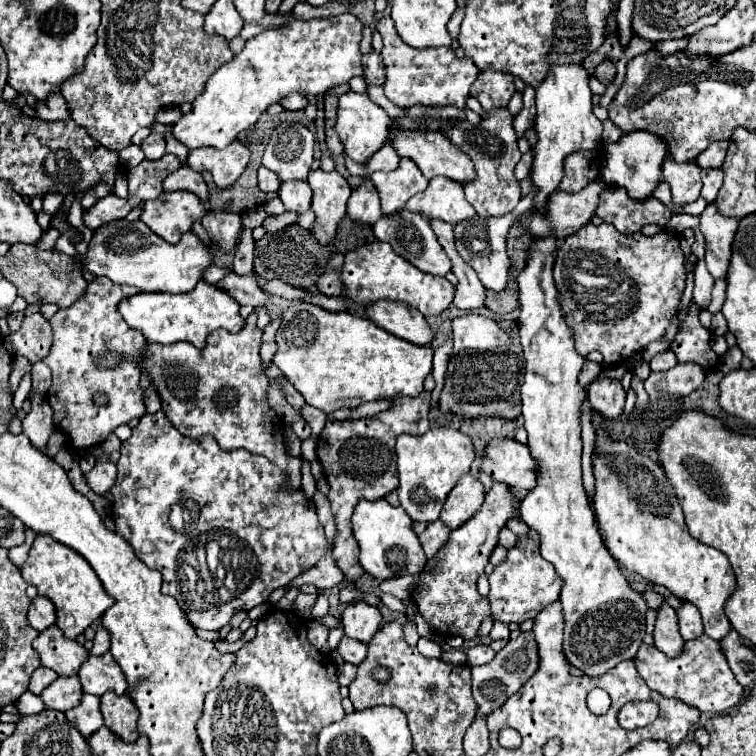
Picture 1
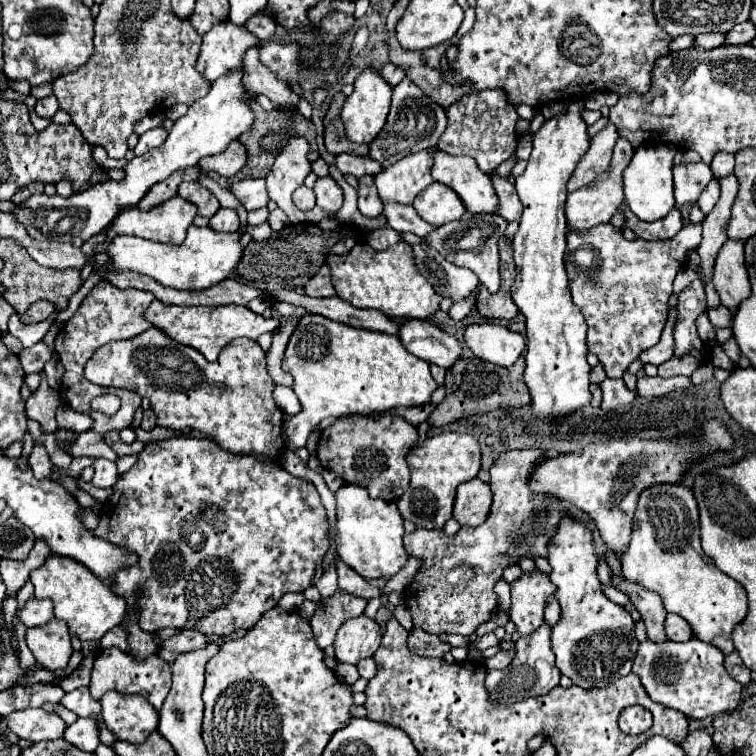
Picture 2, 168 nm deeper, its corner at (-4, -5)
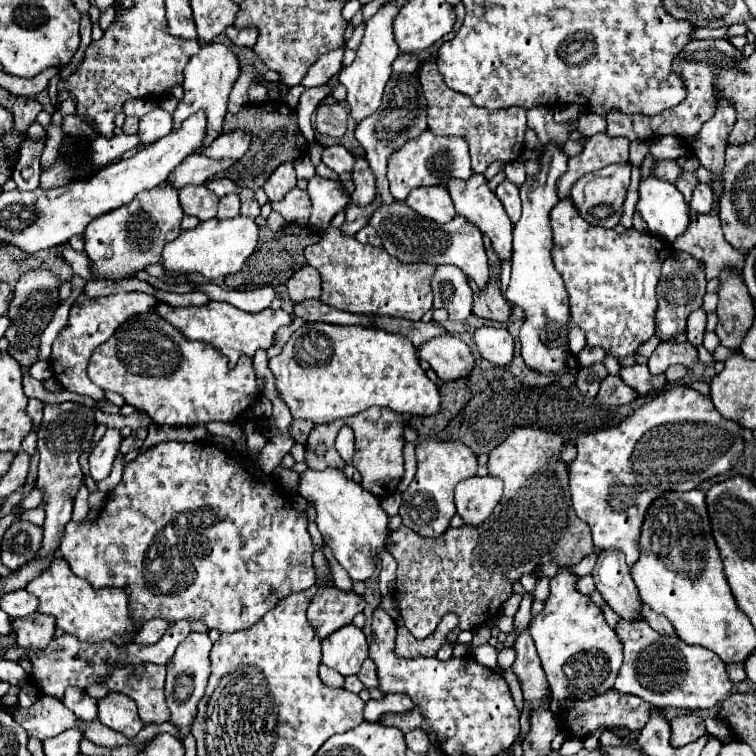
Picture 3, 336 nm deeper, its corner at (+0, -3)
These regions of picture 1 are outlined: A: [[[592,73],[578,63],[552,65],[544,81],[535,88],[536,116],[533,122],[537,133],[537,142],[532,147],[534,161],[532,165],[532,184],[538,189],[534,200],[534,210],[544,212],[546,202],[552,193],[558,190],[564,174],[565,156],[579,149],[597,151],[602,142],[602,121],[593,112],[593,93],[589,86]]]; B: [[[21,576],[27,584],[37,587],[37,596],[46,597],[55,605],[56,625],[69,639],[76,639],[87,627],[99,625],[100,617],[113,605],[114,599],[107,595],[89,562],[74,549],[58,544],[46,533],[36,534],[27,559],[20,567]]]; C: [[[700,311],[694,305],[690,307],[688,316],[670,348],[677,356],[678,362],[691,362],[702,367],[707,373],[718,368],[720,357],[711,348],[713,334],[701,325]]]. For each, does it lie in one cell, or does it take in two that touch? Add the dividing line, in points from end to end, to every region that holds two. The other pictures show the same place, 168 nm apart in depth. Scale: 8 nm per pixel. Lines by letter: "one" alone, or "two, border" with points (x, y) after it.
A: one
B: one
C: one

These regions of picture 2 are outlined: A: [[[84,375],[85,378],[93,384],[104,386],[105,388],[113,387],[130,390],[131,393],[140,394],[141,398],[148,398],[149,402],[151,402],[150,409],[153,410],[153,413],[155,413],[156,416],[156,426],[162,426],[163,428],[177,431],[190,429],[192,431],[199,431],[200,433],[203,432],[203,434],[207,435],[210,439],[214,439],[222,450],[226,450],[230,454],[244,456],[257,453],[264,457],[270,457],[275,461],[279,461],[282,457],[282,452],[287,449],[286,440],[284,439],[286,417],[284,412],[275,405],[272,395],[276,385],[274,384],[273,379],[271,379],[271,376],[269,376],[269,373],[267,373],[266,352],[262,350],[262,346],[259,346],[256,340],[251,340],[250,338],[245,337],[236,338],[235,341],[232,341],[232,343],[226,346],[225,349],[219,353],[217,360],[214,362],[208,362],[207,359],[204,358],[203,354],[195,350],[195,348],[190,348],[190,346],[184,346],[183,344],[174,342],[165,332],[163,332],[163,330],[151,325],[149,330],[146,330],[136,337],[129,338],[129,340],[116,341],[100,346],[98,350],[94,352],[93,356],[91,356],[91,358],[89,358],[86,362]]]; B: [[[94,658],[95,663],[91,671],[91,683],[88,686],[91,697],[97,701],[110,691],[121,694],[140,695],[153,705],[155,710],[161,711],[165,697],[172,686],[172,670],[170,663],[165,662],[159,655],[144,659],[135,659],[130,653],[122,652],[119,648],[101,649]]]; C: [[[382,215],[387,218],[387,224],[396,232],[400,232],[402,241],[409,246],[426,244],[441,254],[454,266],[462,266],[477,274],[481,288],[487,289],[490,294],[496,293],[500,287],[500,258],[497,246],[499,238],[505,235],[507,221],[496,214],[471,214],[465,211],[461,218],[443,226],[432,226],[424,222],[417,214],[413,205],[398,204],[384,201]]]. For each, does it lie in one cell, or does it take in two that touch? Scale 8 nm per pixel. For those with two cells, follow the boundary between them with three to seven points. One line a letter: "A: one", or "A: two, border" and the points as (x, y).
A: one
B: one
C: two, border (436, 227), (422, 236), (409, 231), (402, 231), (400, 233)

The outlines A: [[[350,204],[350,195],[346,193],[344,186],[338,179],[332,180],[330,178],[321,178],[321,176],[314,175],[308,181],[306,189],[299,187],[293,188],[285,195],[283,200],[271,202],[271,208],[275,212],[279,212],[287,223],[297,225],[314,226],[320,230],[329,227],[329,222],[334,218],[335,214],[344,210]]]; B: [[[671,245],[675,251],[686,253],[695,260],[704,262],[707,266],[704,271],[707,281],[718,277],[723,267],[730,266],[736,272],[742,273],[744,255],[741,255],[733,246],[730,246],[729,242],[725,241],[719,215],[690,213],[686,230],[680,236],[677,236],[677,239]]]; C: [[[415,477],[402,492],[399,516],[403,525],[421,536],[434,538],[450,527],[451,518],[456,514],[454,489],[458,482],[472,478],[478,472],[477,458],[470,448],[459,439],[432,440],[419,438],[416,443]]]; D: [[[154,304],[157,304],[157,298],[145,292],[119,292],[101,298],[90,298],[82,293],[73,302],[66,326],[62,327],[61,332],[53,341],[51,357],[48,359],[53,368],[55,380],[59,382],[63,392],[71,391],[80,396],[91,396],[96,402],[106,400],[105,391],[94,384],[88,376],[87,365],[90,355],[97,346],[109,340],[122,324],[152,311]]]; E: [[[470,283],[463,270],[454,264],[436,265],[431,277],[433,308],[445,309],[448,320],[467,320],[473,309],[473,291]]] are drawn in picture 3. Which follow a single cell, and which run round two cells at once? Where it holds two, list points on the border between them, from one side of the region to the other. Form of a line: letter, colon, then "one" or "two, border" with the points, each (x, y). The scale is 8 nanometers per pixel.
A: two, border (306, 188), (311, 205), (308, 219), (310, 223)
B: one
C: one
D: one
E: one

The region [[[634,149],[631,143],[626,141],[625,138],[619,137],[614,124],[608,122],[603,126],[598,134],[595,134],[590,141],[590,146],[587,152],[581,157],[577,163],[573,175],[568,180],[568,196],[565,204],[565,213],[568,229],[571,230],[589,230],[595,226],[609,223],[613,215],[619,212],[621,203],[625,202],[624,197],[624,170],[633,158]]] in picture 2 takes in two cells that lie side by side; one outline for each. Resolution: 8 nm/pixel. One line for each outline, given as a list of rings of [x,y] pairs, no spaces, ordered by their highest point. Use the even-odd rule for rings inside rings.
[[[611,122],[605,124],[603,130],[595,134],[587,152],[581,157],[572,177],[568,180],[568,193],[592,184],[600,174],[604,174],[608,170],[618,138],[619,134]]]
[[[619,137],[615,143],[612,162],[604,174],[594,180],[592,184],[579,188],[568,193],[565,213],[568,229],[571,230],[589,230],[595,226],[609,223],[613,215],[619,212],[621,203],[625,202],[624,197],[624,170],[633,158],[634,149],[631,143],[625,138]]]

